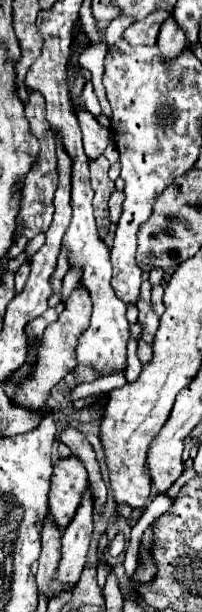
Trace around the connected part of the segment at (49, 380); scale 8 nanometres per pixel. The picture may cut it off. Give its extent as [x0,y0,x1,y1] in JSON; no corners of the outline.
[16,288,92,408]

